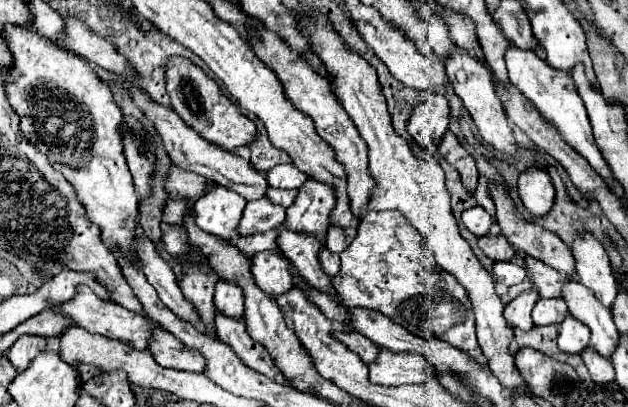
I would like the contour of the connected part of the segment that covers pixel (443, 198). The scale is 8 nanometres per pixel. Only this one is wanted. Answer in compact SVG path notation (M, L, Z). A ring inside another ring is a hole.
M325 17L307 19L307 23L299 21L299 27L305 35L311 37L311 47L321 57L327 73L335 77L335 95L341 101L347 115L359 129L359 135L369 147L369 171L377 183L379 193L369 201L369 209L395 209L405 215L411 227L415 227L423 239L431 245L437 263L451 273L469 293L469 301L473 305L475 321L477 321L477 339L483 355L489 359L489 369L495 373L499 383L507 391L529 391L523 381L519 369L515 367L513 353L509 351L509 341L513 339L513 329L507 325L503 317L503 303L495 293L493 277L483 269L479 259L473 255L467 241L459 235L457 223L451 215L449 193L445 189L445 175L437 161L419 161L413 157L409 143L399 137L391 125L391 117L387 111L385 97L381 93L381 85L377 81L375 69L361 59L357 53L347 51L341 37L329 27Z

